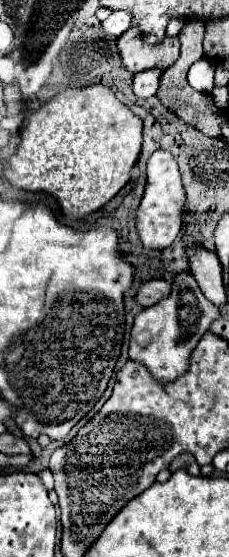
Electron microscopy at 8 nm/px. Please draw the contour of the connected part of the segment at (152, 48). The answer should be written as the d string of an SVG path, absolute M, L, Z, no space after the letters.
M131 27L117 39L121 63L129 73L139 73L147 69L161 69L165 71L177 61L179 55L179 39L177 37L165 37L157 45L147 45L141 39L141 33L137 27Z

